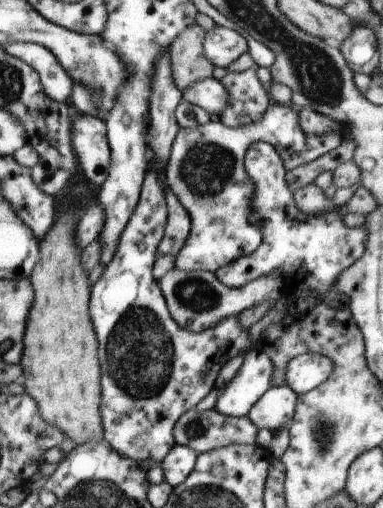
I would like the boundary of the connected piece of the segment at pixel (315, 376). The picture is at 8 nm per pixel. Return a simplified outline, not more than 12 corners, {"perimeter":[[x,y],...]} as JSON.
{"perimeter":[[300,354],[284,366],[284,384],[306,394],[326,382],[330,358]]}

